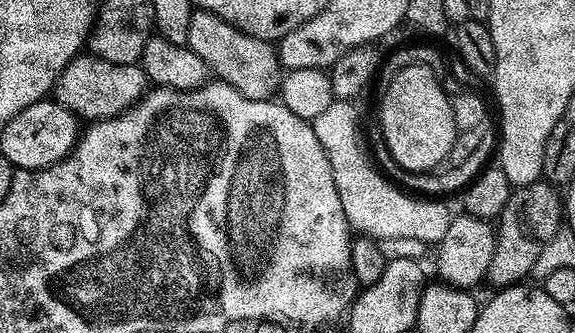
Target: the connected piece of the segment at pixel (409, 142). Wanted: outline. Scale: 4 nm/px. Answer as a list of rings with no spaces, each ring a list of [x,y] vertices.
[[[426,62],[408,63],[398,68],[383,95],[379,123],[387,142],[390,158],[403,166],[404,171],[427,171],[444,159],[455,144],[455,122],[449,91],[439,84],[433,66]]]

